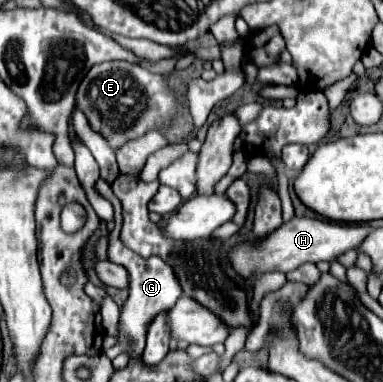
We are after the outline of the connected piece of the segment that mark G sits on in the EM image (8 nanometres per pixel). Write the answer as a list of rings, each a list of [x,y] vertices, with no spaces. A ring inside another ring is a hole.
[[[99,178],[96,185],[96,190],[104,198],[109,200],[114,208],[115,227],[110,236],[108,236],[108,260],[122,264],[128,274],[130,274],[130,296],[124,302],[122,310],[120,310],[120,322],[118,322],[118,334],[116,334],[116,344],[106,350],[108,358],[116,358],[118,354],[126,352],[130,358],[140,358],[146,346],[146,334],[150,328],[150,322],[160,314],[166,312],[168,308],[172,308],[172,304],[176,304],[176,300],[180,298],[180,284],[176,284],[176,276],[172,276],[172,268],[168,268],[168,264],[164,264],[160,258],[140,258],[136,256],[132,250],[128,250],[122,242],[120,242],[120,231],[123,223],[122,205],[119,199],[114,195],[111,185],[103,179]]]

